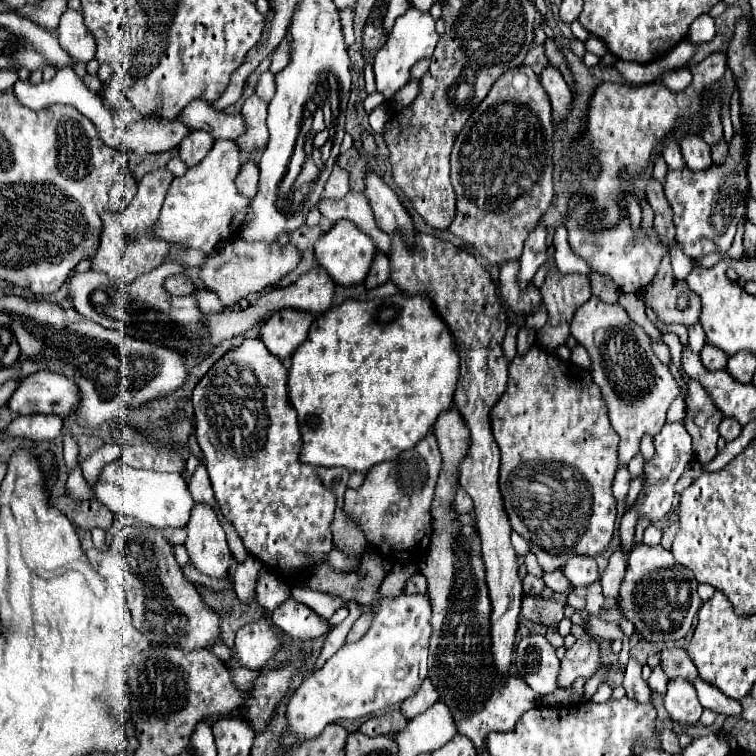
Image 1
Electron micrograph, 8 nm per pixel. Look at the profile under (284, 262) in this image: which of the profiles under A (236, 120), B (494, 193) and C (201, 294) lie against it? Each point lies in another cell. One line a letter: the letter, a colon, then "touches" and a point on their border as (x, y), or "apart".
A: apart
B: apart
C: touches (216, 295)

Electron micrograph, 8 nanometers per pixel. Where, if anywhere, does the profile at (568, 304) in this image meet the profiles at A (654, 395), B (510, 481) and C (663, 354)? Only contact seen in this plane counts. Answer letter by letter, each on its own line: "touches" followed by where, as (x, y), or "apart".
A: touches (574, 311)
B: touches (543, 346)
C: apart

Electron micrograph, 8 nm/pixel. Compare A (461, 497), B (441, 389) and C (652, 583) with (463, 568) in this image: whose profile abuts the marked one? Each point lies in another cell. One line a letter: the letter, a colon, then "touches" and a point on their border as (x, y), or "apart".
A: touches (454, 501)
B: touches (438, 417)
C: apart

